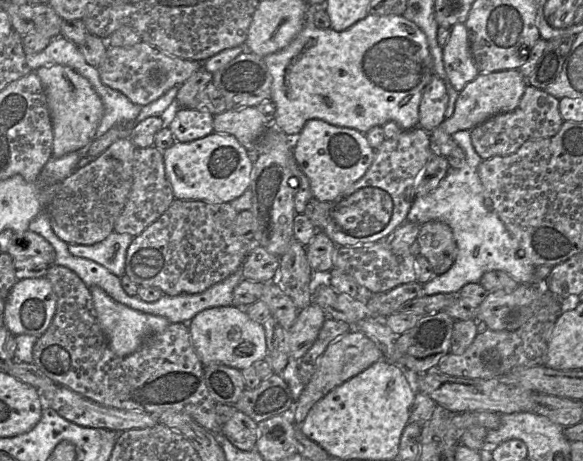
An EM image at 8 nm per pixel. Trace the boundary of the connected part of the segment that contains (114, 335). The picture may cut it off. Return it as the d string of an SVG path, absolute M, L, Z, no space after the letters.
M91 286L89 290L102 331L109 347L117 356L124 357L132 354L147 337L163 332L170 324L164 317L143 313L115 301L98 286Z

